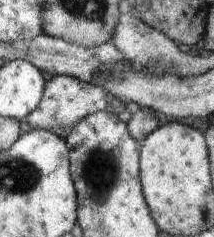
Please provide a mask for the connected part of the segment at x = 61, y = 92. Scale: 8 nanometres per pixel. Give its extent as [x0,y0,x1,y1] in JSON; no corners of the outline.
[20,75,126,139]

